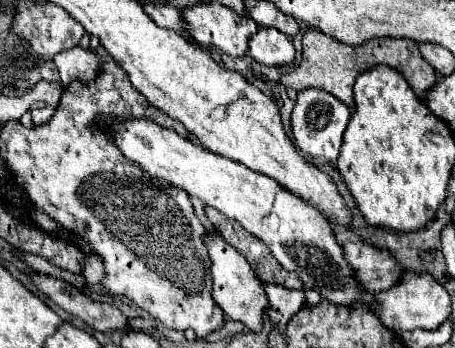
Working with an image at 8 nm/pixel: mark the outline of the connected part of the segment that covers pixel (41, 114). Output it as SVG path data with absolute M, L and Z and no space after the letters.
M44 106L44 108L30 110L30 114L32 114L32 118L34 118L34 124L38 126L38 124L46 124L46 122L50 120L50 116L54 114L54 108L48 108L48 106Z

